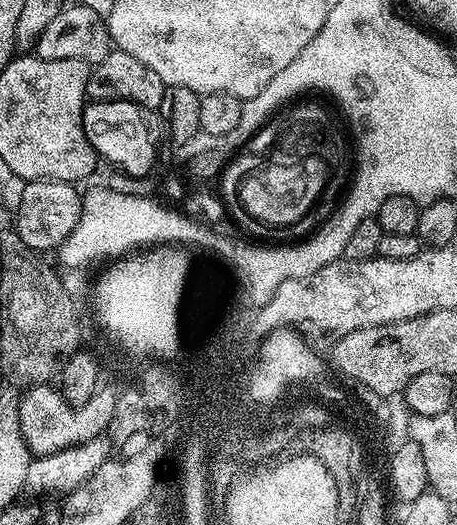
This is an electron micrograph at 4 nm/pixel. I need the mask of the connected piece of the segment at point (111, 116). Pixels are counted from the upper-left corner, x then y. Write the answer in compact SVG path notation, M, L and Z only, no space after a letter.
M95 100L85 105L83 130L87 142L97 151L98 157L126 176L148 177L153 163L157 160L157 148L153 145L153 136L149 133L146 113L137 105L122 100Z

